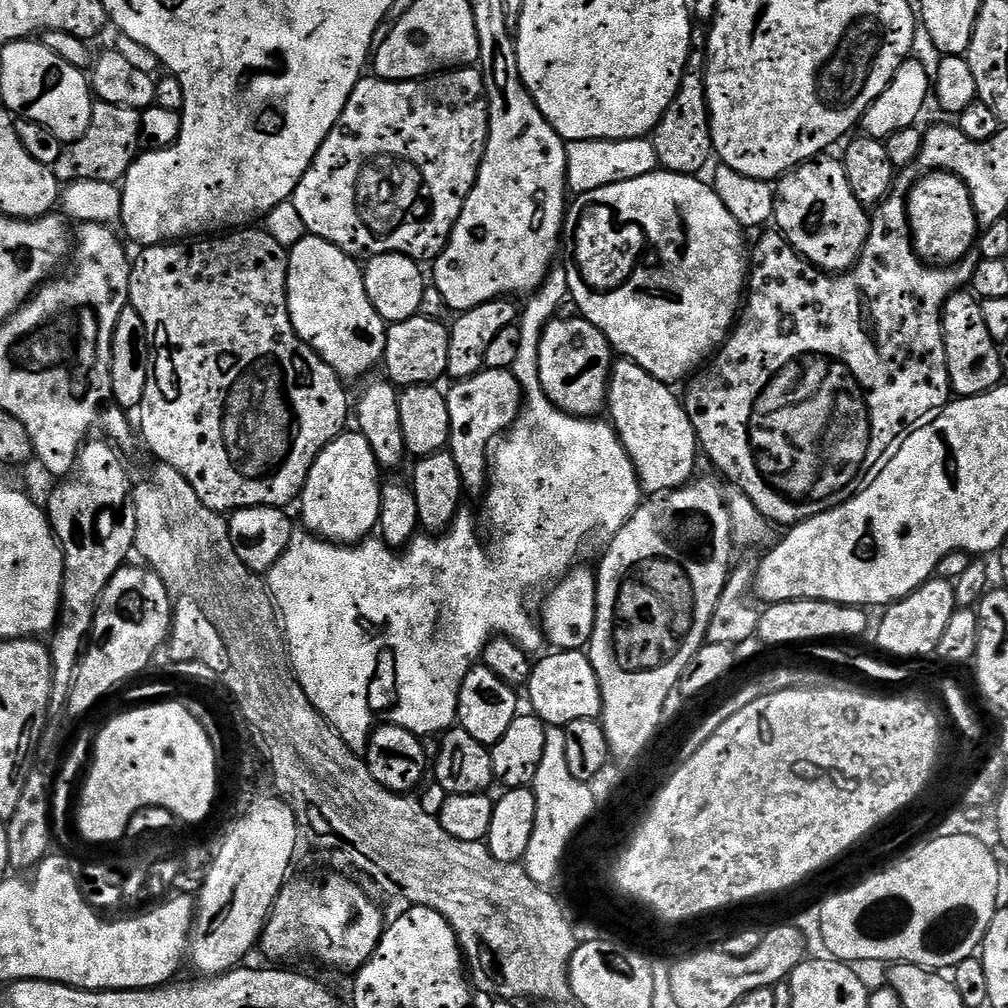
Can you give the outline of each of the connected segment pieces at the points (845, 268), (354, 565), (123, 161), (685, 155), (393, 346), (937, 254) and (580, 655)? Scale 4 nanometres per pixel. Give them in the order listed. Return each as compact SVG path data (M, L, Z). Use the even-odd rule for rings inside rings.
M832 154L807 160L775 181L774 189L774 224L790 247L821 272L849 272L868 245L870 216L854 198L843 163Z
M562 264L553 265L548 276L544 279L544 284L534 292L526 308L532 312L536 307L540 307L540 313L536 316L536 321L532 324L532 316L524 311L521 313L518 327L523 335L519 347L520 357L513 362L510 371L516 375L520 388L524 391L524 406L520 413L520 419L508 429L506 435L495 445L494 451L490 456L490 487L488 492L488 504L496 512L504 512L504 520L512 524L512 529L505 534L500 540L500 545L496 548L496 560L488 557L488 552L484 549L482 541L476 537L476 524L472 521L472 516L467 510L457 512L456 519L452 521L443 534L417 534L408 541L402 554L395 548L389 548L383 540L379 538L365 538L351 546L341 546L333 544L330 540L321 540L318 536L313 536L307 530L300 530L295 533L290 542L290 546L278 558L278 562L272 569L266 573L266 584L269 589L276 588L275 595L278 597L278 612L282 617L282 627L284 630L284 639L288 645L288 659L292 662L292 670L296 674L296 679L300 681L302 690L310 698L310 702L316 709L324 715L332 729L338 733L348 747L353 750L364 750L369 745L372 733L379 725L393 724L401 727L402 730L412 731L414 735L421 738L428 738L437 732L443 734L457 723L456 707L458 706L458 694L466 674L472 668L477 667L478 661L484 653L484 648L488 641L493 637L508 637L515 644L519 644L527 653L535 653L534 650L539 644L542 644L542 632L538 627L537 621L528 613L528 604L524 599L528 596L531 588L540 588L543 584L547 586L555 585L564 579L573 568L577 567L580 556L580 547L584 544L587 536L592 536L596 531L608 532L615 534L626 526L626 522L635 514L637 508L642 503L642 489L640 479L622 446L620 437L616 435L616 429L611 423L604 418L581 418L579 416L570 416L568 413L556 408L548 400L548 395L542 390L537 373L538 362L535 357L529 356L530 340L533 345L540 344L541 335L544 333L545 326L559 312L558 308L567 298L569 292L569 279L566 278L566 270ZM446 600L452 600L452 616L424 616L426 610L437 610L436 606L444 605Z
M96 102L92 106L90 126L86 126L86 134L65 147L54 165L54 171L65 185L84 179L116 184L123 181L140 151L140 112L126 106Z
M700 30L693 31L692 52L688 56L688 69L684 72L682 86L650 134L657 165L665 172L696 176L707 166L708 159L713 159L712 122L708 114L708 95L704 81L707 46L707 35Z
M419 314L411 316L406 322L388 325L386 350L382 368L385 368L387 379L401 389L417 388L420 384L435 385L436 380L444 380L446 376L446 358L450 355L450 338L448 337L449 325L439 320L431 320Z
M930 172L911 185L906 203L912 240L921 260L936 266L951 266L973 251L980 227L964 180L950 172Z
M552 650L549 653L549 656L532 664L532 672L526 685L534 715L548 726L563 726L579 720L600 720L604 703L587 651Z

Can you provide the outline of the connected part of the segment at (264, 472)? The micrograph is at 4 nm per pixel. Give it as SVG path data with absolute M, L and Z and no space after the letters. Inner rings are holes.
M245 226L239 230L229 231L227 234L216 234L211 238L196 238L191 242L165 242L162 244L153 244L145 247L140 257L135 257L132 273L130 274L130 290L128 291L128 303L131 308L137 312L142 318L142 322L147 326L150 336L150 348L154 355L150 360L150 375L148 385L146 386L146 394L142 398L138 415L140 415L140 428L138 424L138 432L144 435L144 444L157 457L159 463L174 466L174 470L178 470L178 474L182 474L182 478L186 478L186 482L190 482L190 486L194 486L194 494L198 494L198 498L202 498L202 502L206 502L206 506L210 506L210 510L221 514L231 514L238 511L239 508L284 508L288 503L295 501L300 493L304 491L304 483L310 474L310 470L314 466L314 462L320 457L320 451L323 450L332 440L341 435L345 431L344 423L350 420L350 400L348 404L348 392L345 383L332 367L326 362L322 362L322 358L316 353L312 347L306 342L302 342L298 338L298 334L294 330L294 326L290 322L290 314L288 313L288 253L289 249L279 244L271 234L263 227Z

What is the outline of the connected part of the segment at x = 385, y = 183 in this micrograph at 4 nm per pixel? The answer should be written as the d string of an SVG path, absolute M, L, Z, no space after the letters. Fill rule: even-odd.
M469 66L445 70L423 80L360 79L358 86L354 86L354 94L350 94L334 130L330 130L330 134L326 138L326 142L322 142L314 162L298 182L291 201L297 207L299 217L302 218L302 222L305 223L307 231L311 235L338 246L349 256L371 258L387 252L397 252L417 262L425 262L424 260L432 262L448 245L450 234L462 214L462 206L466 202L470 190L476 185L476 179L480 173L480 163L484 161L484 147L487 141L488 95L484 85L484 73L480 71L479 67Z

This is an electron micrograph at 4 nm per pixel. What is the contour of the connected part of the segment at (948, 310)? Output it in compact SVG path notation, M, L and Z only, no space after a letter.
M971 291L954 292L944 304L944 345L946 346L946 366L951 391L957 397L981 396L1005 379L1002 370L998 341L990 334L986 326L986 317L982 315L982 303Z

